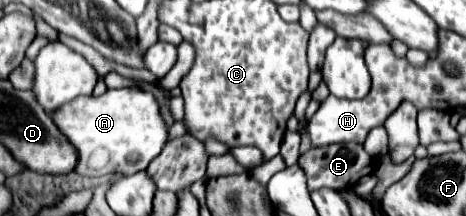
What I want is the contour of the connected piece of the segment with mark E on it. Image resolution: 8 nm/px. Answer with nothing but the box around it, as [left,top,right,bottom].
[299,142,377,192]

